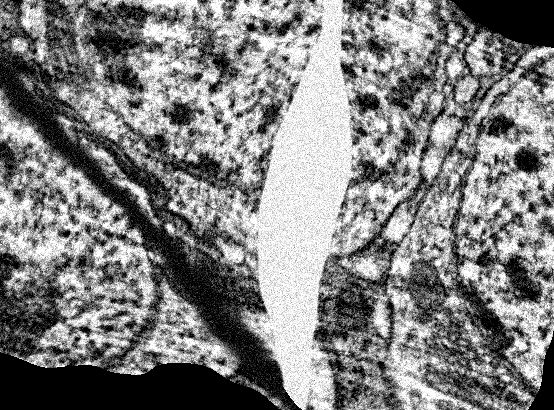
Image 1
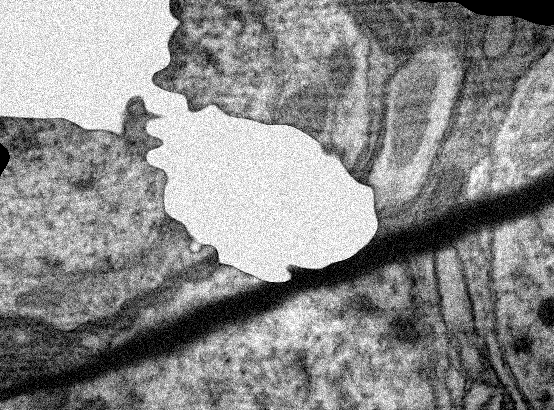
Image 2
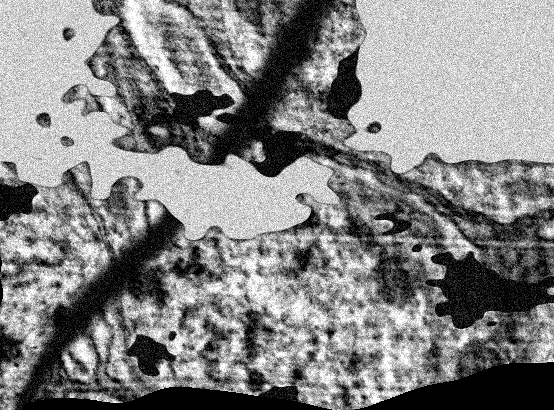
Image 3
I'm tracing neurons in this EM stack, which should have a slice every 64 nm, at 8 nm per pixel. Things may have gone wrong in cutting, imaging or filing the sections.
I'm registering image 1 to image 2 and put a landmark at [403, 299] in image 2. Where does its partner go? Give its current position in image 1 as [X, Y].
[398, 122]

